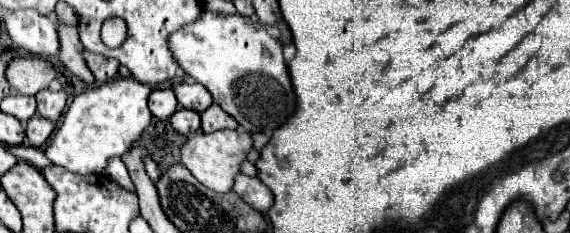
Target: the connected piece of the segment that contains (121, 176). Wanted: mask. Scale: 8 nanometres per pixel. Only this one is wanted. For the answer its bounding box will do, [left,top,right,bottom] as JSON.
[104,157,136,193]

